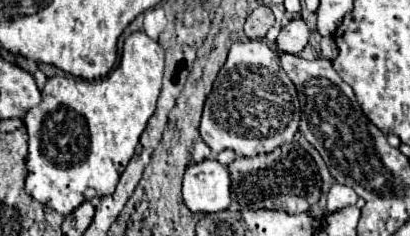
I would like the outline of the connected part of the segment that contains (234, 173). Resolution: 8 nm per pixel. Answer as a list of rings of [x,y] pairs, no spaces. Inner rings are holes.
[[[287,143],[273,153],[257,157],[239,157],[227,165],[231,175],[231,207],[229,211],[269,209],[285,213],[305,213],[319,201],[321,177],[313,157],[299,143]]]

